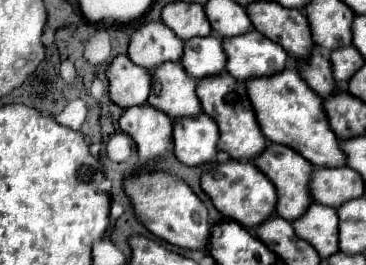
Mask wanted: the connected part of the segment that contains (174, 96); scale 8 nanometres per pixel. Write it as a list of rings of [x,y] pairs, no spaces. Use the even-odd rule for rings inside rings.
[[[164,62],[148,70],[152,90],[148,104],[162,110],[170,118],[200,114],[200,100],[196,96],[196,82],[190,78],[180,62]]]

